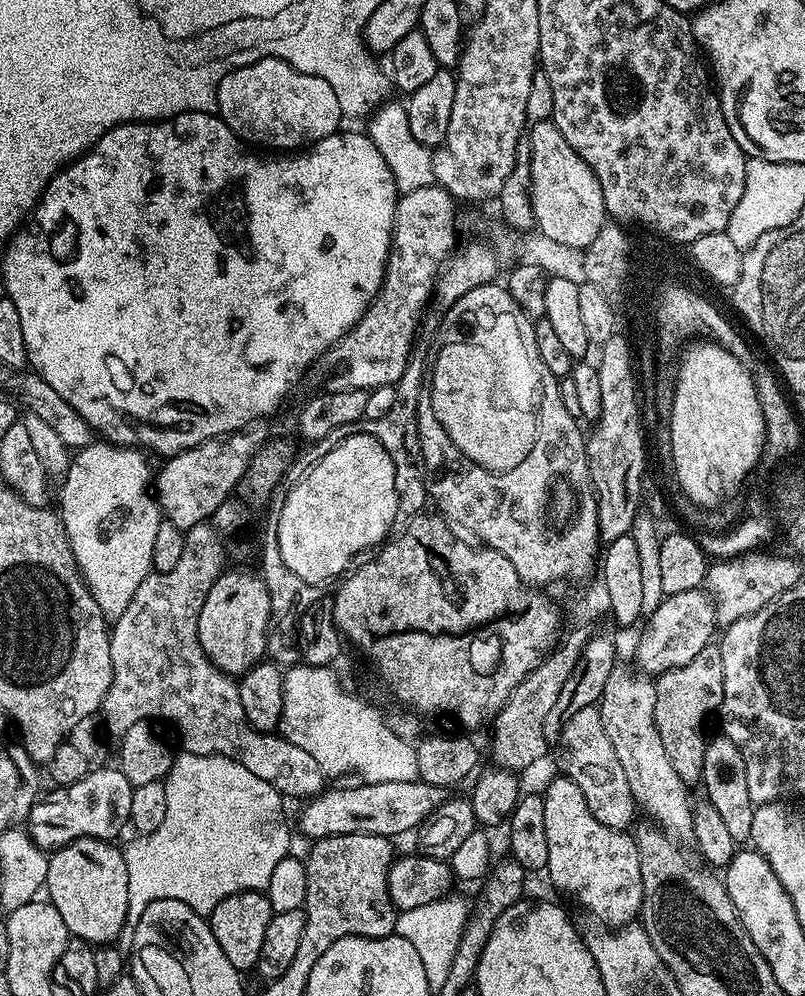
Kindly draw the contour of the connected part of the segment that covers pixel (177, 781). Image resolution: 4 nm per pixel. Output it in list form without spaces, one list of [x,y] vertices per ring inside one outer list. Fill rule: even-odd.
[[[181,751],[173,759],[172,769],[168,771],[162,783],[166,790],[166,819],[162,822],[162,826],[158,826],[158,830],[153,832],[137,835],[135,837],[137,840],[130,841],[128,845],[123,845],[122,848],[124,861],[126,862],[126,882],[128,883],[126,886],[128,913],[126,914],[126,922],[122,926],[118,937],[118,944],[124,950],[131,949],[132,935],[138,926],[138,918],[142,918],[142,910],[146,910],[146,906],[150,902],[177,900],[178,902],[186,902],[186,906],[190,906],[190,910],[201,914],[211,914],[214,906],[218,906],[218,902],[222,902],[222,898],[226,898],[230,894],[259,892],[267,889],[270,882],[270,874],[274,874],[274,866],[278,866],[278,862],[282,862],[282,858],[290,855],[291,848],[288,847],[291,846],[292,840],[288,837],[287,826],[280,824],[280,811],[283,810],[285,801],[277,788],[270,786],[270,782],[262,782],[262,778],[256,777],[255,774],[250,774],[250,770],[246,770],[246,766],[242,766],[225,756],[203,756],[202,754],[190,754],[189,752]]]

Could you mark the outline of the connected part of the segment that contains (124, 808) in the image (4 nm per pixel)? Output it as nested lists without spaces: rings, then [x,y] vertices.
[[[96,766],[82,778],[73,784],[66,784],[57,787],[48,797],[37,799],[33,804],[26,821],[28,837],[40,848],[55,850],[74,842],[78,838],[94,838],[95,840],[115,841],[116,835],[130,824],[130,798],[132,797],[133,786],[116,766]]]

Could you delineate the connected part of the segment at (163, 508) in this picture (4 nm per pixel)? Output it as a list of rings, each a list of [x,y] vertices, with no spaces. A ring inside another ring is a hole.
[[[249,426],[238,432],[229,432],[227,436],[215,436],[212,440],[187,448],[185,452],[167,457],[160,473],[157,471],[154,476],[154,495],[163,519],[187,530],[215,517],[218,506],[230,499],[236,487],[241,487],[252,456],[265,440],[266,435],[260,426]]]

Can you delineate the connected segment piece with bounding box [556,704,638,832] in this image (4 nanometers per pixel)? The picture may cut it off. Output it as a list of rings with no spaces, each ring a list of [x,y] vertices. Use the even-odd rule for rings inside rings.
[[[597,705],[586,706],[578,714],[571,715],[561,730],[556,749],[559,771],[568,776],[578,790],[582,790],[586,806],[590,806],[590,814],[594,814],[602,826],[610,826],[619,832],[631,829],[632,819],[638,816],[636,799],[634,794],[630,794],[630,782],[626,782],[622,762],[618,762],[618,754],[614,754],[614,746],[610,746],[610,738],[606,738],[606,730],[602,730]]]

